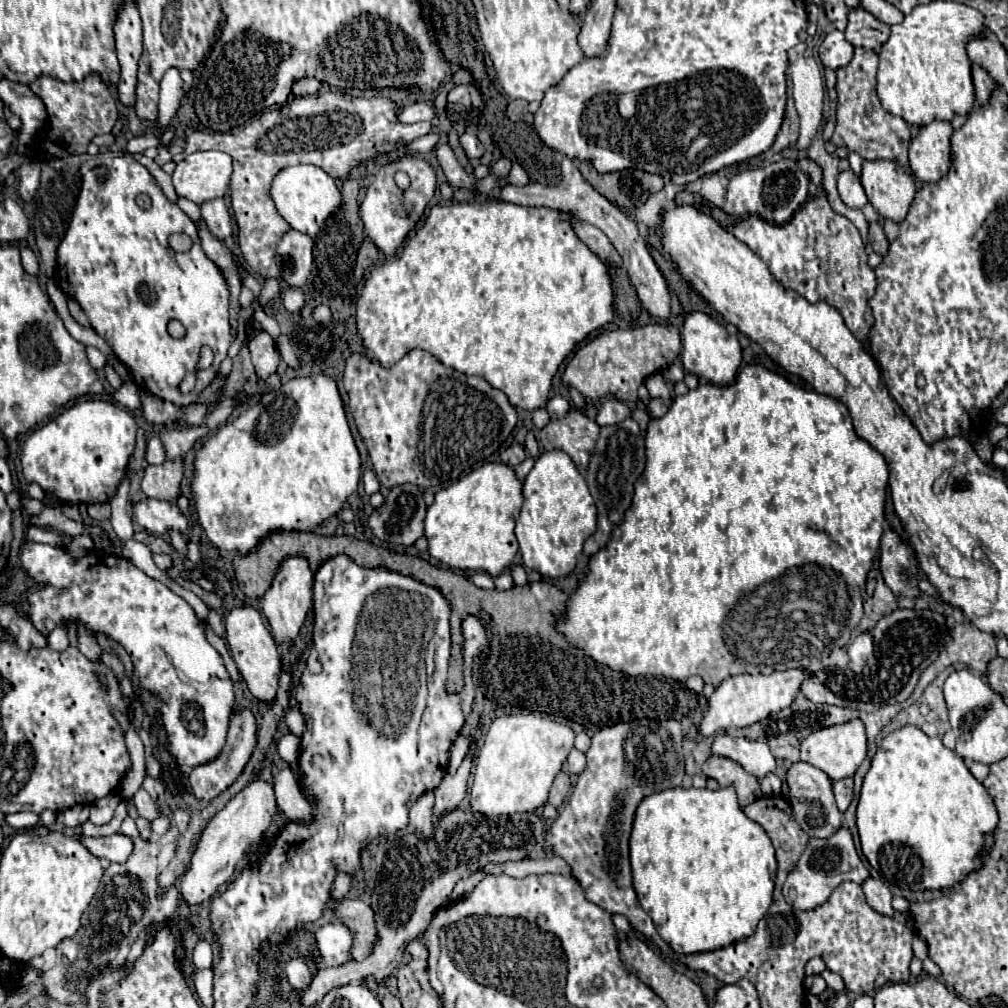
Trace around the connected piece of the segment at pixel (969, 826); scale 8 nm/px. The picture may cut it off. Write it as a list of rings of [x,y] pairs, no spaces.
[[[903,726],[883,738],[863,778],[857,828],[865,858],[889,884],[915,892],[951,888],[979,866],[977,858],[993,844],[995,826],[997,810],[985,786],[973,778],[963,758],[945,748],[939,738],[929,738],[917,726]]]

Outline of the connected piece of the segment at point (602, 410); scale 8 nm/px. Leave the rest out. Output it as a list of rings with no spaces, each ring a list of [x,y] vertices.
[[[607,398],[605,402],[601,402],[599,410],[597,410],[597,418],[595,422],[599,426],[609,426],[609,424],[617,424],[621,420],[625,420],[629,416],[629,406],[625,406],[623,402],[615,400],[615,398]]]

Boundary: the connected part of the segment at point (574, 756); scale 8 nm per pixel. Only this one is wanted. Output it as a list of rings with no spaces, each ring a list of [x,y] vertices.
[[[573,748],[573,750],[569,752],[569,756],[567,756],[567,768],[569,768],[569,772],[573,772],[573,774],[583,772],[583,768],[585,768],[585,754]]]

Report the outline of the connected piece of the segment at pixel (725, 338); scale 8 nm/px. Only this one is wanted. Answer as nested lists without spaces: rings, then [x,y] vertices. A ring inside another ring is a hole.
[[[691,312],[685,318],[683,324],[683,350],[681,360],[687,372],[695,374],[697,378],[703,378],[711,384],[731,384],[737,376],[739,364],[741,364],[741,346],[735,336],[731,336],[725,326],[721,326],[717,320],[703,312]]]

